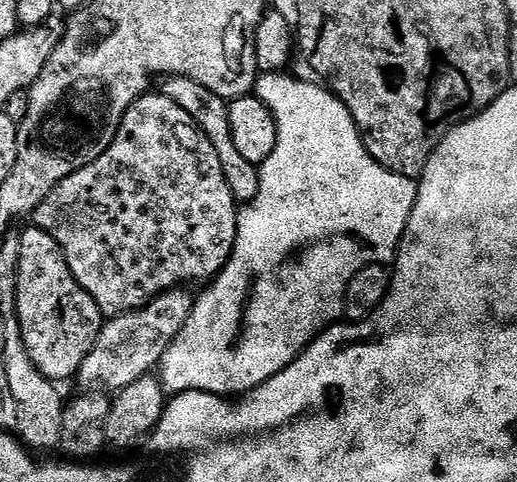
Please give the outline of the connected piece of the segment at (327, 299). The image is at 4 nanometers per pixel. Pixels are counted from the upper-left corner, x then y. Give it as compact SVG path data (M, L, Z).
M260 73L256 79L254 95L274 115L278 129L278 143L270 159L266 159L264 165L259 166L260 182L258 183L258 195L247 202L236 215L236 238L234 239L234 251L226 263L226 267L218 276L213 277L208 289L201 297L197 296L192 303L190 319L186 319L186 327L178 331L178 335L170 343L166 355L161 359L158 366L160 385L165 394L175 395L186 391L202 391L213 393L219 397L229 399L237 395L249 393L251 389L257 389L266 379L278 375L315 339L319 333L324 332L329 325L335 325L344 317L344 296L346 287L358 271L367 265L388 265L395 262L396 253L400 250L400 240L406 231L406 223L410 223L410 211L414 211L416 202L417 182L410 177L403 177L397 173L391 173L386 167L382 167L366 151L364 140L356 129L354 119L350 111L336 97L331 89L323 84L315 85L299 81L296 76L283 73Z

